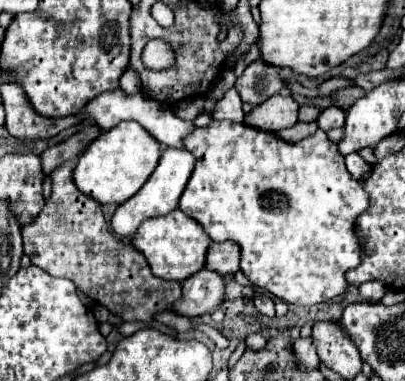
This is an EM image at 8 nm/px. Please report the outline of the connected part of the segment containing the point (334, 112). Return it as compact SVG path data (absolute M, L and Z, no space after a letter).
M329 107L319 115L317 123L323 131L329 131L333 127L343 127L345 125L345 111L339 107Z

